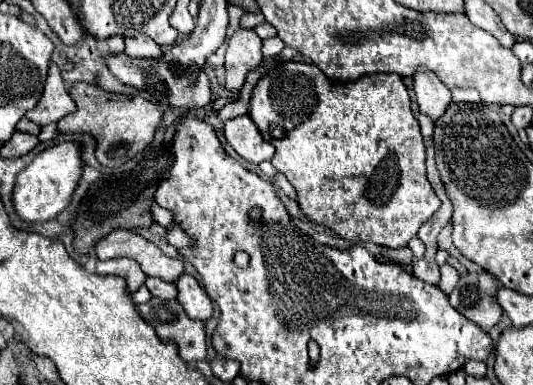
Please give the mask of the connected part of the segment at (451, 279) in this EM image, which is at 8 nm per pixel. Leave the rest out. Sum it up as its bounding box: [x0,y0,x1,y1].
[439,264,459,294]

